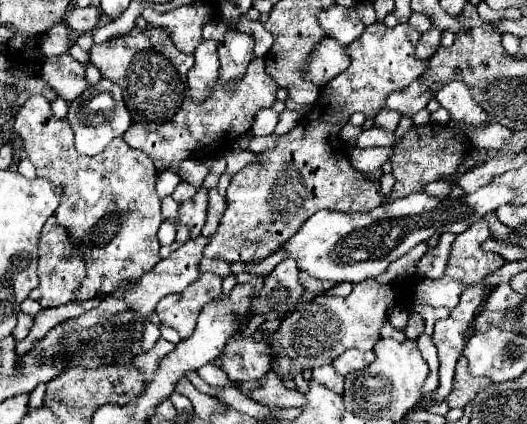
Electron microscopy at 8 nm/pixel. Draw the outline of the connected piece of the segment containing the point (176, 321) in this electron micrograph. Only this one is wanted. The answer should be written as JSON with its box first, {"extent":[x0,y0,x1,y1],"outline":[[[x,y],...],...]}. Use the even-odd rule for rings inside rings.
{"extent":[156,274,222,338],"outline":[[[202,274],[180,294],[168,294],[158,302],[156,312],[164,326],[174,328],[180,338],[190,338],[202,306],[222,294],[222,278],[218,274]]]}

